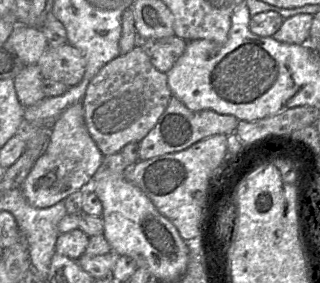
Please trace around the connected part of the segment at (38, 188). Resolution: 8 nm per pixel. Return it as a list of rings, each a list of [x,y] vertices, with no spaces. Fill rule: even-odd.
[[[82,102],[75,103],[56,119],[44,152],[34,163],[20,189],[32,207],[53,206],[73,192],[86,190],[103,157],[86,127]]]

